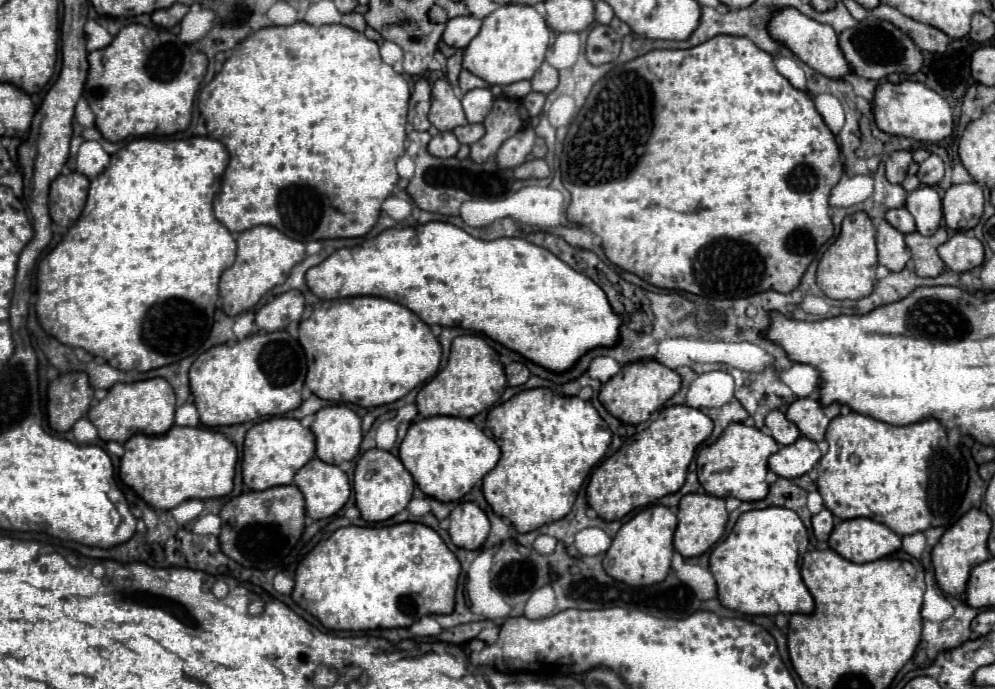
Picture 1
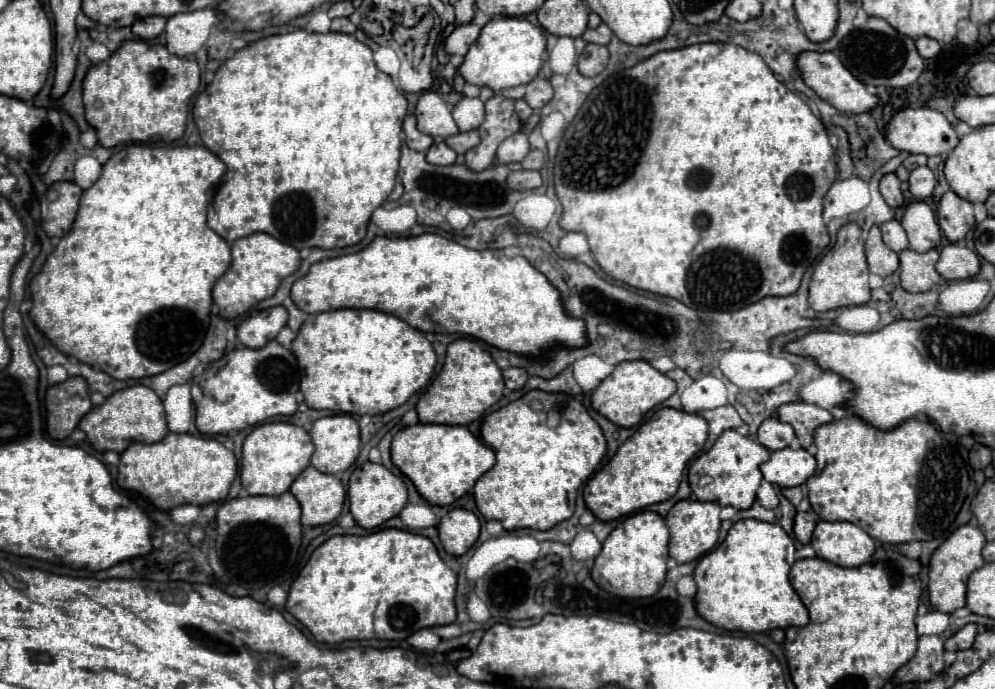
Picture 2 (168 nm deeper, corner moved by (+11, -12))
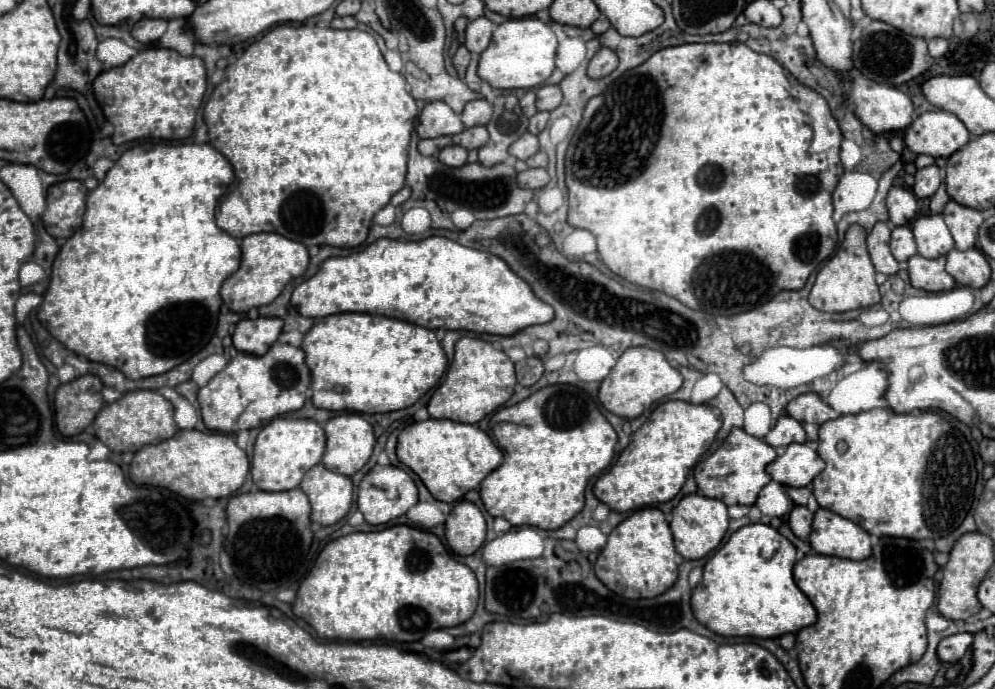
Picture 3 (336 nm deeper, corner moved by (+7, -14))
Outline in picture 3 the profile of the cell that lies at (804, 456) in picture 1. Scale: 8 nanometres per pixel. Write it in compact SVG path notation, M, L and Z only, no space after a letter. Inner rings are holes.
M789 444L785 452L767 466L771 478L785 486L807 486L825 468L825 462L807 444Z

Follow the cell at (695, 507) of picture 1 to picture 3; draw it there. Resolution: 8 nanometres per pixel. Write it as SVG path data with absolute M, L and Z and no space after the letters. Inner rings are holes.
M701 494L683 496L681 502L675 506L675 510L671 512L669 526L671 526L671 532L673 532L675 548L683 558L687 558L687 560L703 558L721 544L721 540L727 532L727 526L729 526L727 506L717 498L707 498L707 496L701 496Z

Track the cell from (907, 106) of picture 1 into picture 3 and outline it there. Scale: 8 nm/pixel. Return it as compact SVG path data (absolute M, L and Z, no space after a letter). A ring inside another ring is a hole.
M931 110L913 120L913 124L905 130L903 140L905 146L915 154L949 158L969 142L969 130L955 114Z

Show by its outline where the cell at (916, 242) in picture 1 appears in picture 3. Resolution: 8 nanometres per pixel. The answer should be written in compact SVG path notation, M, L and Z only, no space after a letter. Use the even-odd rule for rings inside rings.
M913 256L909 260L909 280L915 288L927 292L943 292L955 288L955 278L945 272L945 256L927 260L923 256Z

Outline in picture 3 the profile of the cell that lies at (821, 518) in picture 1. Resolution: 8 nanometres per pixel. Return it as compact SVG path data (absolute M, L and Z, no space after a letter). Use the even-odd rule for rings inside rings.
M795 506L789 512L789 526L797 538L807 538L811 534L811 522L813 522L813 512L809 512L805 506Z

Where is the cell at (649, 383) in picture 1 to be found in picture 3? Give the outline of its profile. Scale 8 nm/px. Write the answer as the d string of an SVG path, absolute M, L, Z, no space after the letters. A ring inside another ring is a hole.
M631 346L619 356L609 376L601 382L599 400L609 412L621 418L637 418L663 396L677 392L681 384L683 384L681 372L667 362L663 352L649 346Z

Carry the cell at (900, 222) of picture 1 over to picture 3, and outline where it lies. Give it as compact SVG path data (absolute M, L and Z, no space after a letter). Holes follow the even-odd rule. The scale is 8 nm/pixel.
M897 226L891 232L891 252L897 262L907 262L911 256L917 254L915 238L909 226Z

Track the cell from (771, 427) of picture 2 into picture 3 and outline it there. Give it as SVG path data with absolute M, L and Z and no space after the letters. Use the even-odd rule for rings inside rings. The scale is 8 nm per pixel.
M781 414L777 424L765 436L765 442L771 446L789 446L793 442L805 442L805 440L807 438L805 438L803 426L789 414Z

